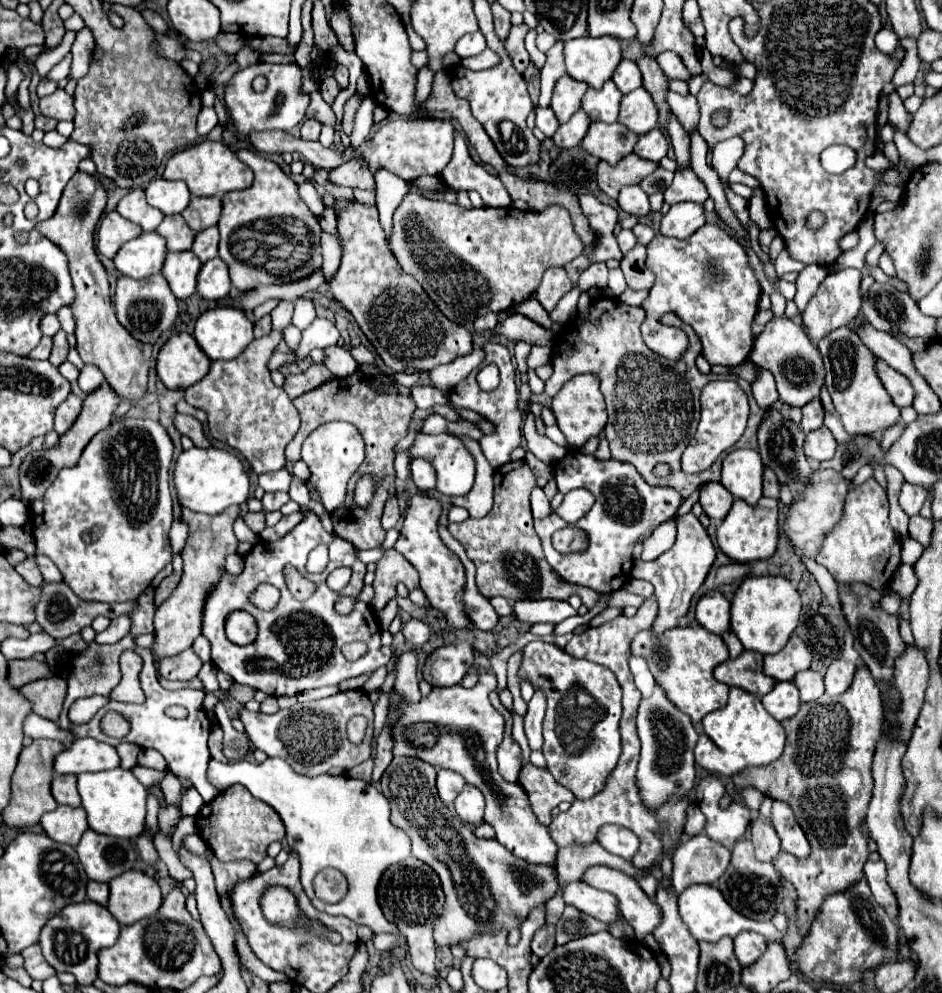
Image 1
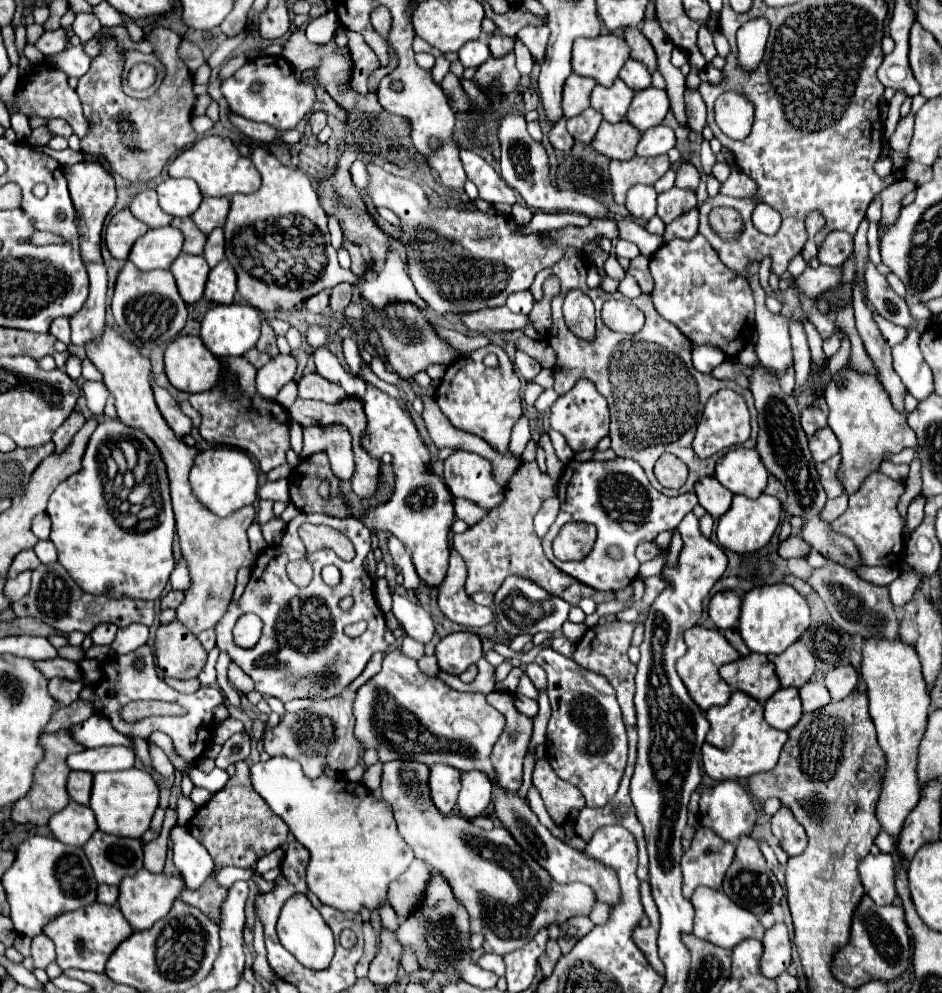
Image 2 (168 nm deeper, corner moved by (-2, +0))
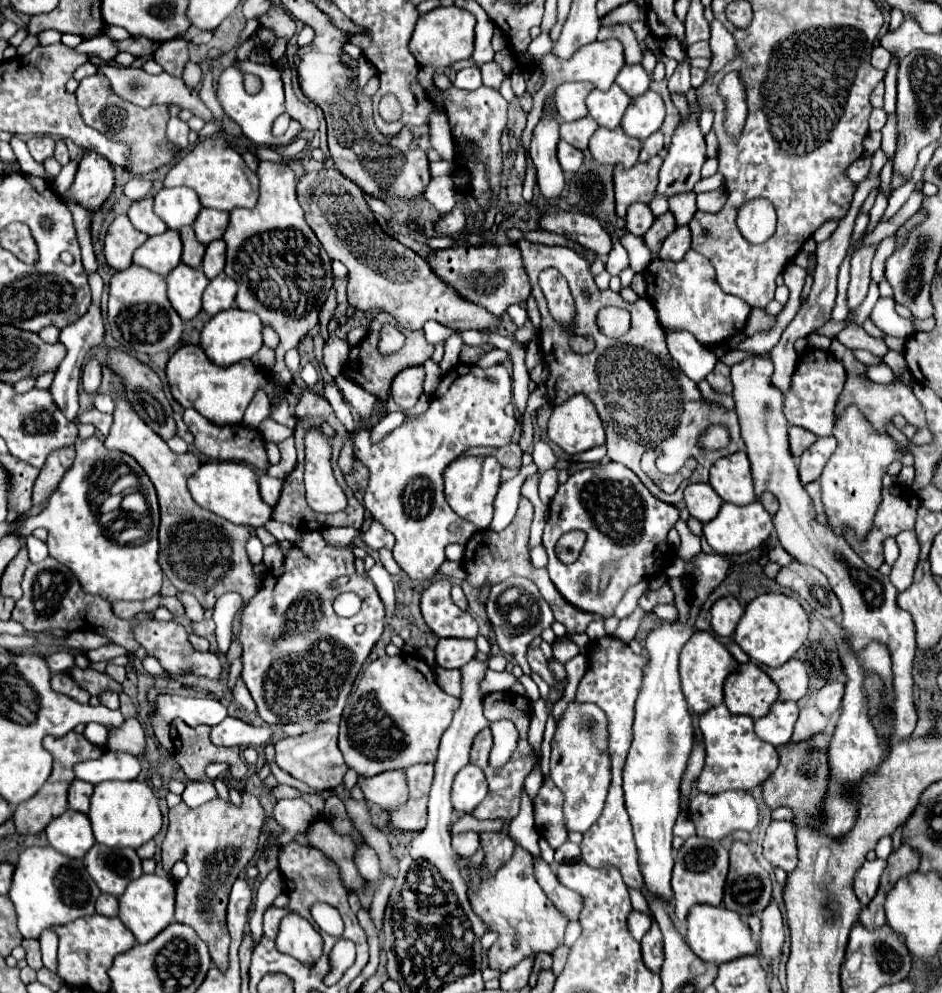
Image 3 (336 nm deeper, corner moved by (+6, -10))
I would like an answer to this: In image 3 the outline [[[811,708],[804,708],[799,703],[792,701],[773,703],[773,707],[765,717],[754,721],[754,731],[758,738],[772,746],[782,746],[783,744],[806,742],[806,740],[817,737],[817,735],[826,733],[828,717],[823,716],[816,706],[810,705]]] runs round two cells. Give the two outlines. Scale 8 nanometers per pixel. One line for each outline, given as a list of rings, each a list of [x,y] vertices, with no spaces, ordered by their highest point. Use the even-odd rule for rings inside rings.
[[[792,701],[774,702],[765,717],[754,721],[754,731],[758,738],[776,747],[789,743],[800,709],[800,704]]]
[[[810,705],[810,707],[801,706],[791,742],[806,742],[808,739],[827,732],[825,728],[828,726],[828,717],[823,716],[816,706]]]

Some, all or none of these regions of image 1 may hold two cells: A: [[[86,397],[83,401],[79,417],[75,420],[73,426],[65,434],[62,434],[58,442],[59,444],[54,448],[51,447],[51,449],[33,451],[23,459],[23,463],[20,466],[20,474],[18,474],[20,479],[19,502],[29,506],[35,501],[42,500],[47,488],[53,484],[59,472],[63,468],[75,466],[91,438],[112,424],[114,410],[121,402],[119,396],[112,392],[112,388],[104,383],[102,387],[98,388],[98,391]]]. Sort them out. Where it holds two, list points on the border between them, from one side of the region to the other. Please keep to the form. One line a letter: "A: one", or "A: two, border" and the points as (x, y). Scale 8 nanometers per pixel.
A: one

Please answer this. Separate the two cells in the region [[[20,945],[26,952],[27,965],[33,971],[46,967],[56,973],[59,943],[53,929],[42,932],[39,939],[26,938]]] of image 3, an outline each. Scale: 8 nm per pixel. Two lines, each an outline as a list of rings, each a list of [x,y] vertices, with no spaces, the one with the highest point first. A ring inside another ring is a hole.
[[[47,929],[39,937],[40,949],[42,952],[42,962],[44,967],[56,973],[58,958],[58,934],[53,929]]]
[[[26,938],[20,945],[26,952],[27,965],[30,966],[33,971],[38,971],[41,970],[41,968],[44,968],[38,939]]]

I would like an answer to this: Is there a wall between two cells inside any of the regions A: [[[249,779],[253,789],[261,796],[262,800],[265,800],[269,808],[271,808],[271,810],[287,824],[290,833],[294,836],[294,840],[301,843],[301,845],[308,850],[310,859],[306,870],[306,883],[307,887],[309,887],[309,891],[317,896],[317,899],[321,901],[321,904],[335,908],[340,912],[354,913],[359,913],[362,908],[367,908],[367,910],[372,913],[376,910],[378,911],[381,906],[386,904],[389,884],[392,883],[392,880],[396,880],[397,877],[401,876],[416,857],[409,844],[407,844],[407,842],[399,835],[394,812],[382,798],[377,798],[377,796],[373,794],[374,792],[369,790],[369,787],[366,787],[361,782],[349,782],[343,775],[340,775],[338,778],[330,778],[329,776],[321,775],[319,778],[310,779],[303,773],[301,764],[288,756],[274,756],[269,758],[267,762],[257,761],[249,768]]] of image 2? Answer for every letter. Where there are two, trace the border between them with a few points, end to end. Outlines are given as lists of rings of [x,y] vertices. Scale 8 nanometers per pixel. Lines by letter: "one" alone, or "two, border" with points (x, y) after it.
A: one

